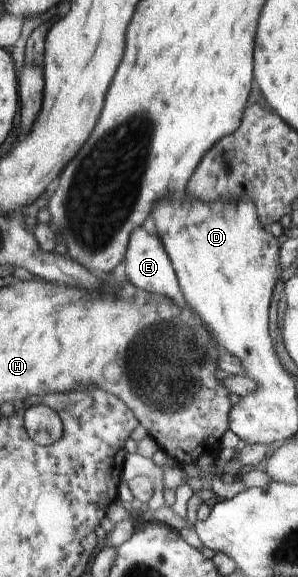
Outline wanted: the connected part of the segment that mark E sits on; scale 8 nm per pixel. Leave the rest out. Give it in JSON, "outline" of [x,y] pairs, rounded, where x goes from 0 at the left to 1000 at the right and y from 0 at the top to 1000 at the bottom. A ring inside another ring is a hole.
{"outline":[[[480,393],[453,397],[440,404],[419,449],[419,471],[426,487],[453,499],[483,503],[500,510],[560,515],[570,522],[587,522],[607,537],[621,532],[621,516],[601,504],[594,478],[547,421],[534,411],[500,406]]]}

